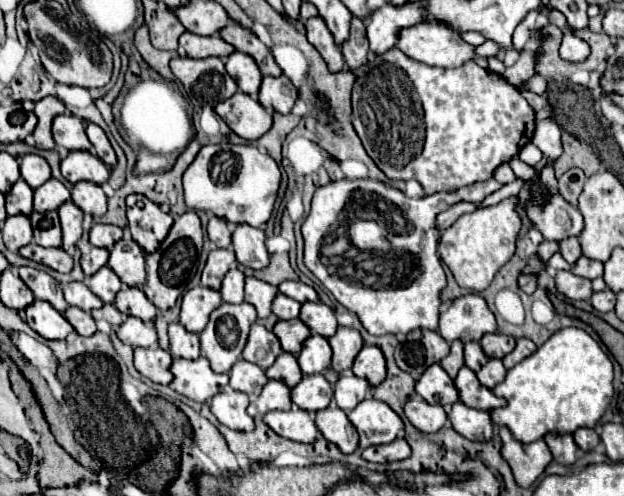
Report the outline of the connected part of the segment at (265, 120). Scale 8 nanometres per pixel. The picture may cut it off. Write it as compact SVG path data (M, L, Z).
M236 92L232 98L216 106L216 114L244 140L252 142L264 136L272 126L272 116L262 104L244 92Z

